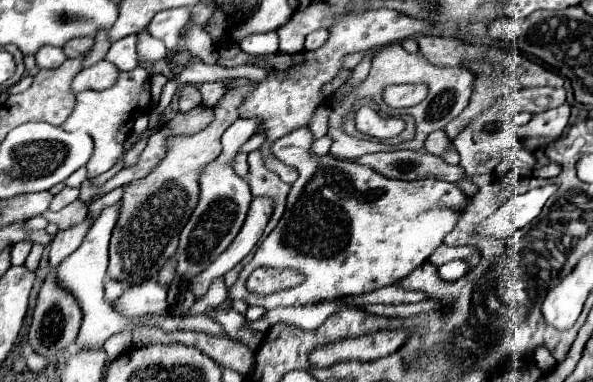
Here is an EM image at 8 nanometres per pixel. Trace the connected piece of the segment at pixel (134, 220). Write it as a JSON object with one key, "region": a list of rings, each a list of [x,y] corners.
{"region":[[[251,87],[229,89],[213,107],[215,117],[203,131],[169,137],[167,153],[159,165],[147,177],[123,185],[121,217],[117,219],[109,245],[107,275],[111,279],[151,279],[165,265],[169,259],[169,243],[181,233],[197,205],[199,171],[221,153],[221,135],[239,119],[239,103],[249,91]]]}

